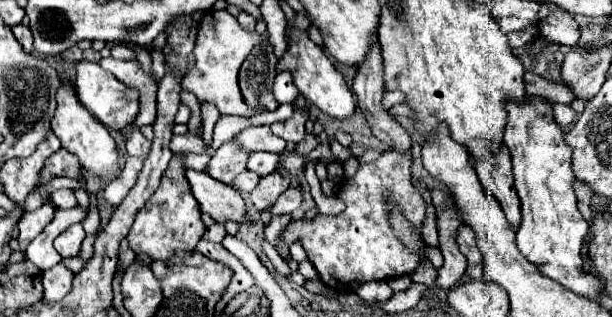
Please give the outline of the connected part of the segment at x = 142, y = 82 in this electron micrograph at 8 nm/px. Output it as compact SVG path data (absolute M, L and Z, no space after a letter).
M101 59L99 65L113 73L121 83L127 87L133 87L141 93L141 105L139 113L135 118L134 125L138 129L143 125L149 125L155 121L155 95L157 95L157 81L153 81L151 75L147 75L137 59L131 61L121 61L121 59Z

